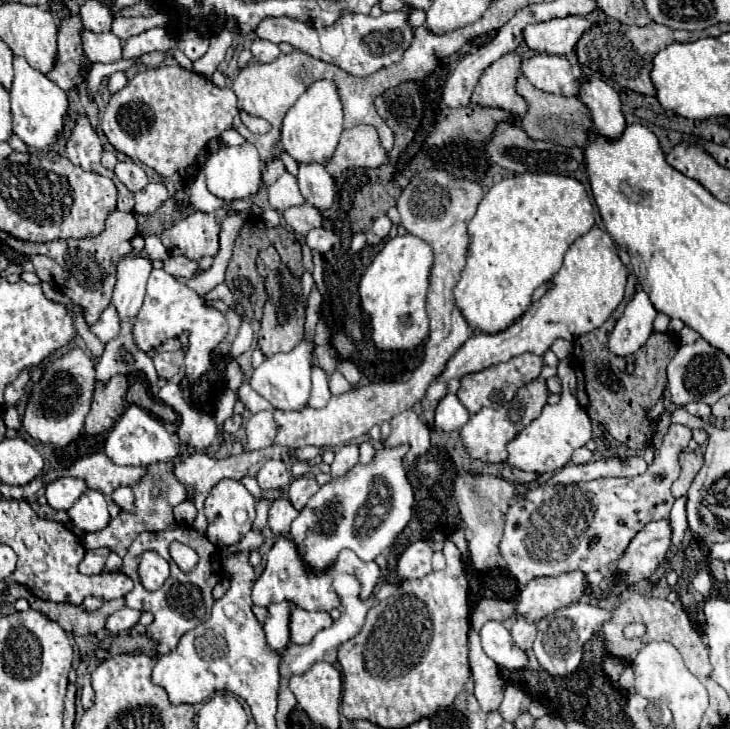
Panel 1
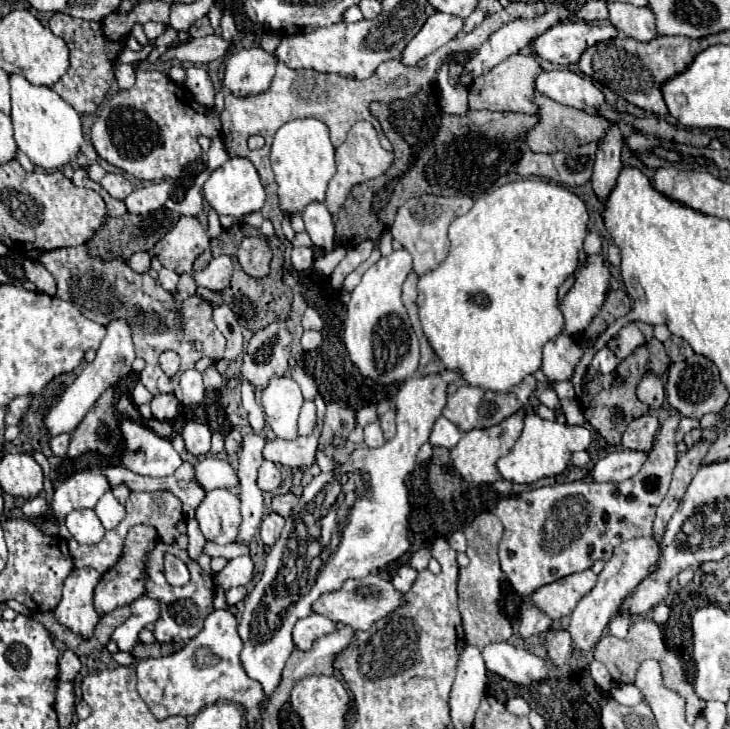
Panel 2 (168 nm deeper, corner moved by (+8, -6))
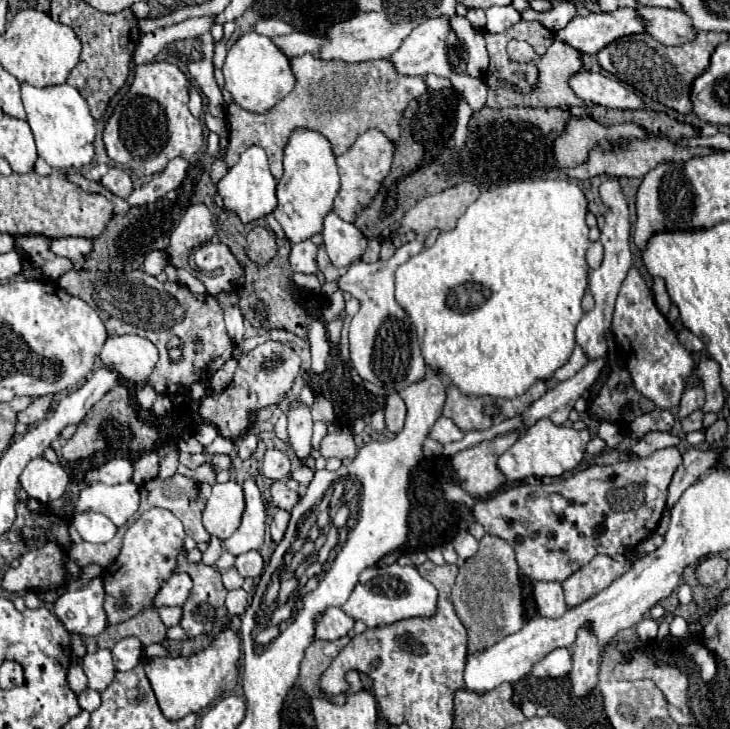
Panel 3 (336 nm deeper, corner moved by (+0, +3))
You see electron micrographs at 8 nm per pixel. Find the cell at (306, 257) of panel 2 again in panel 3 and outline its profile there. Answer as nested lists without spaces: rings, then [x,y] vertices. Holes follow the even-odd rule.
[[[311,240],[295,244],[289,254],[289,264],[293,272],[317,274],[317,246]]]

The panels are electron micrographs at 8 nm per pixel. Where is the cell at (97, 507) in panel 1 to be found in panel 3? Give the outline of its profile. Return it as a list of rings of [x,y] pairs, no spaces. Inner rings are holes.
[[[95,512],[75,514],[73,526],[77,528],[77,532],[85,542],[95,542],[95,544],[109,542],[117,534],[117,526],[107,516],[95,514]]]

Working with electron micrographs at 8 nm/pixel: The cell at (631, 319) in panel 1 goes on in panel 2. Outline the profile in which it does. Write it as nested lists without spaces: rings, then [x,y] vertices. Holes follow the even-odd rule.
[[[605,345],[595,353],[595,357],[593,357],[591,365],[589,365],[589,373],[591,375],[595,375],[595,373],[611,373],[611,371],[615,371],[615,367],[619,363],[621,363],[621,359]]]

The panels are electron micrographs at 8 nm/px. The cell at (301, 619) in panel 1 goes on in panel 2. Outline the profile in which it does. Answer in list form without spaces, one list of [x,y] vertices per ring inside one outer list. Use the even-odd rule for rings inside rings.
[[[309,615],[309,617],[303,617],[295,623],[293,627],[293,643],[297,649],[301,651],[307,651],[311,649],[313,641],[321,635],[327,635],[335,631],[335,625],[333,621],[329,621],[327,617],[323,615]]]

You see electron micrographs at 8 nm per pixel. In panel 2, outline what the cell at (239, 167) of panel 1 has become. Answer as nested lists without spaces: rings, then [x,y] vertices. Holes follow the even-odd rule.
[[[231,157],[225,165],[215,169],[203,185],[203,195],[219,215],[233,215],[237,219],[243,219],[247,213],[259,211],[265,203],[265,189],[259,181],[259,175],[253,163],[243,157]]]

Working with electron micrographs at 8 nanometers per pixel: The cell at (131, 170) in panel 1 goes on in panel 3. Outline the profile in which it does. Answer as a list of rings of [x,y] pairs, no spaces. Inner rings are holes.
[[[109,168],[109,172],[101,178],[101,184],[119,198],[127,198],[133,192],[133,182],[123,168]]]

